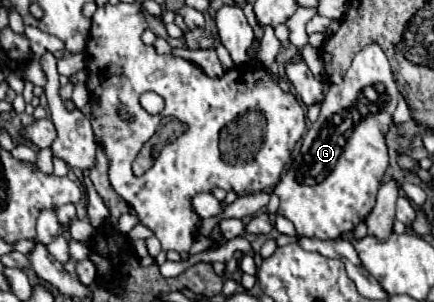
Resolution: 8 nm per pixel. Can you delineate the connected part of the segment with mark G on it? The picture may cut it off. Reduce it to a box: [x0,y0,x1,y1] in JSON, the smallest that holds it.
[274,43,400,239]

